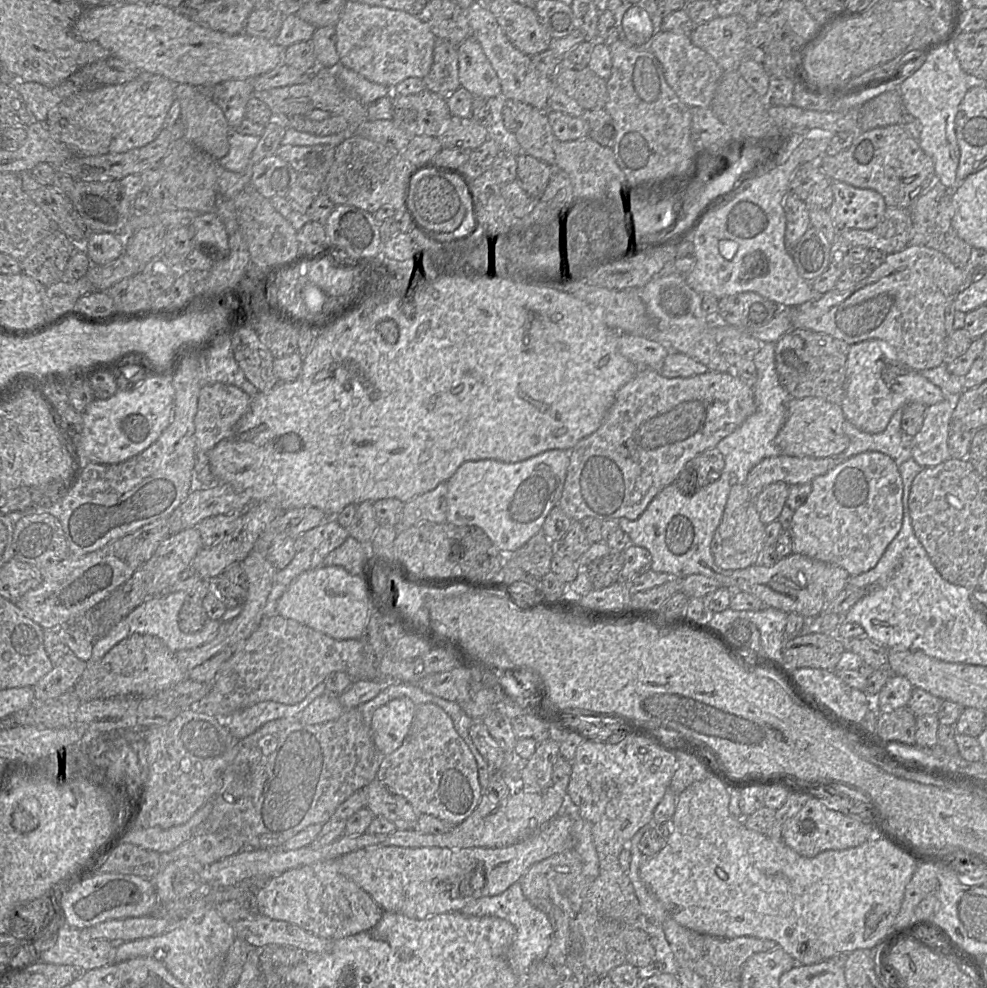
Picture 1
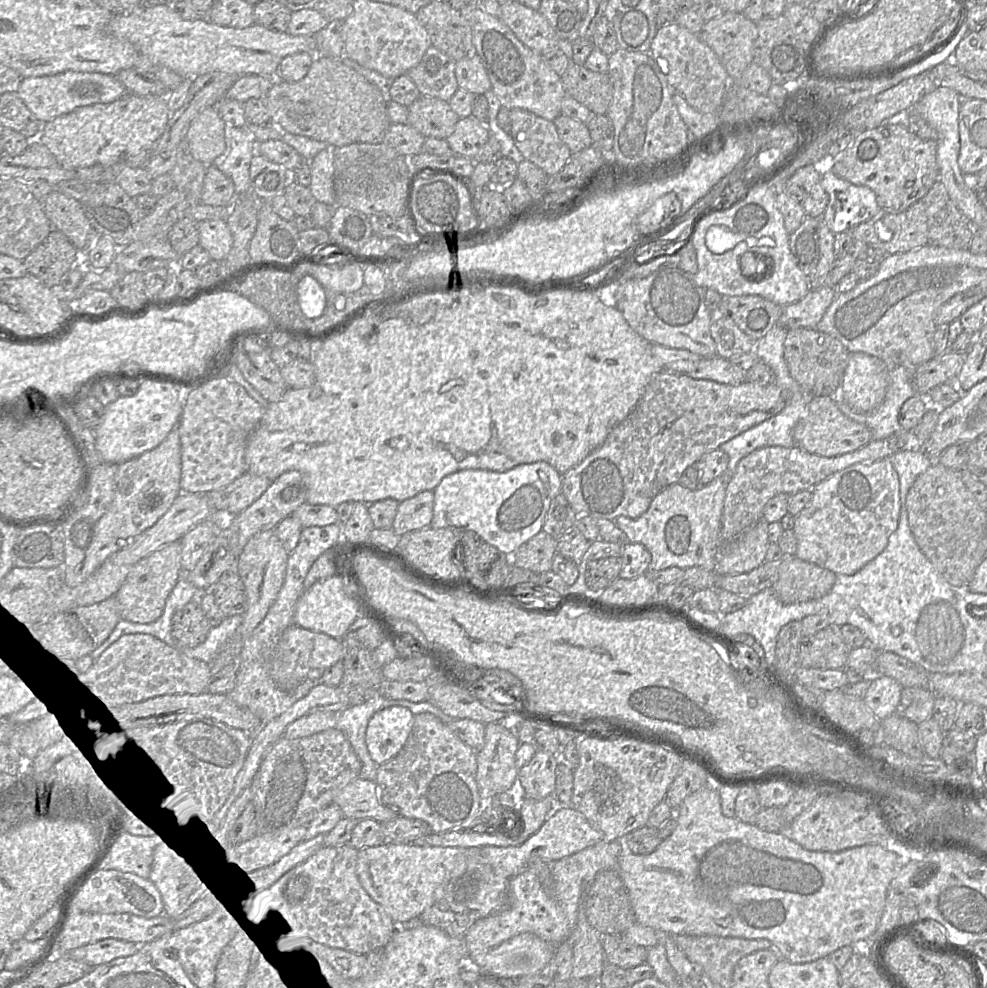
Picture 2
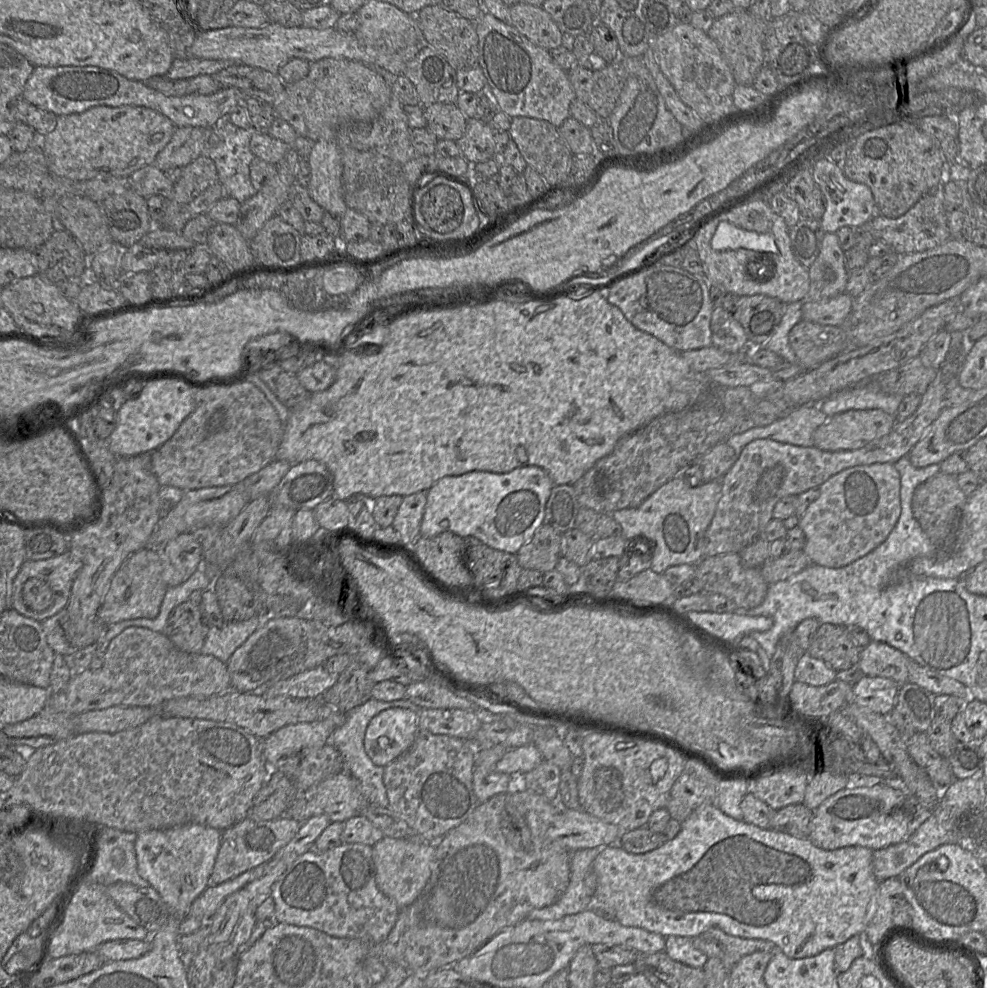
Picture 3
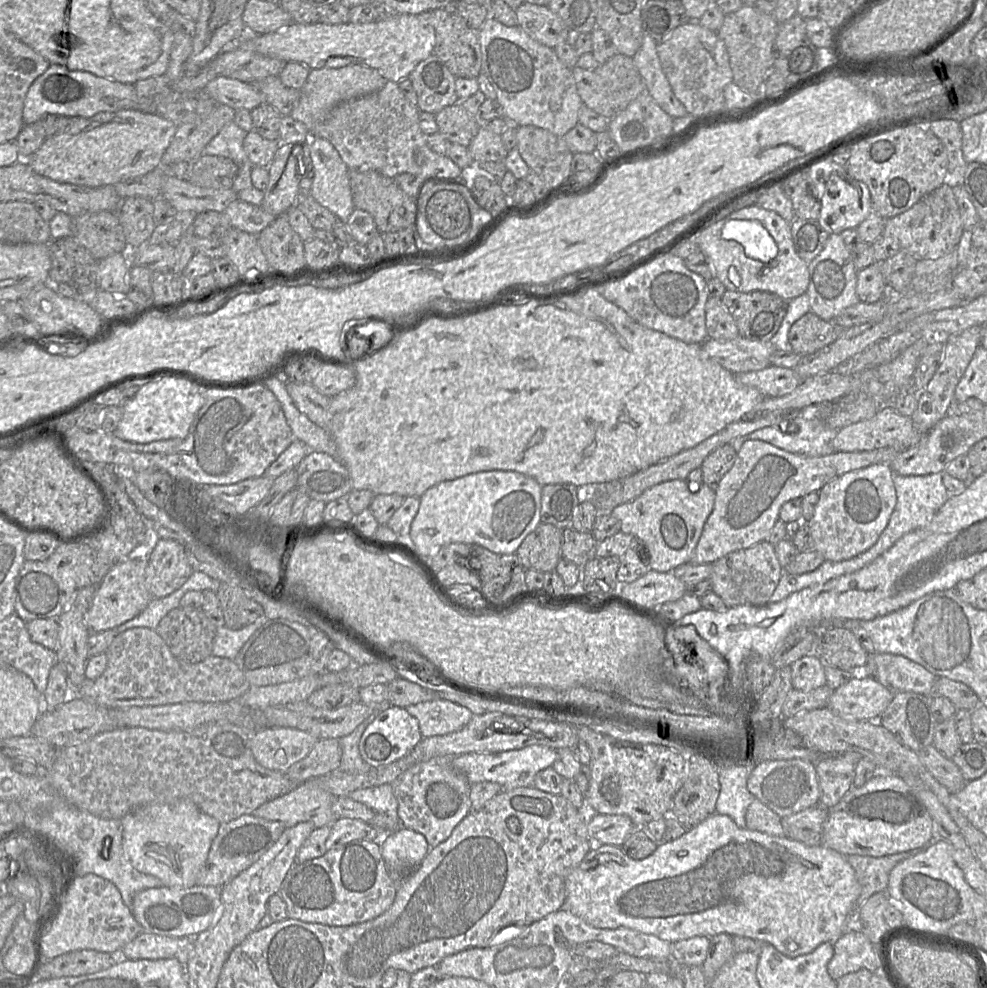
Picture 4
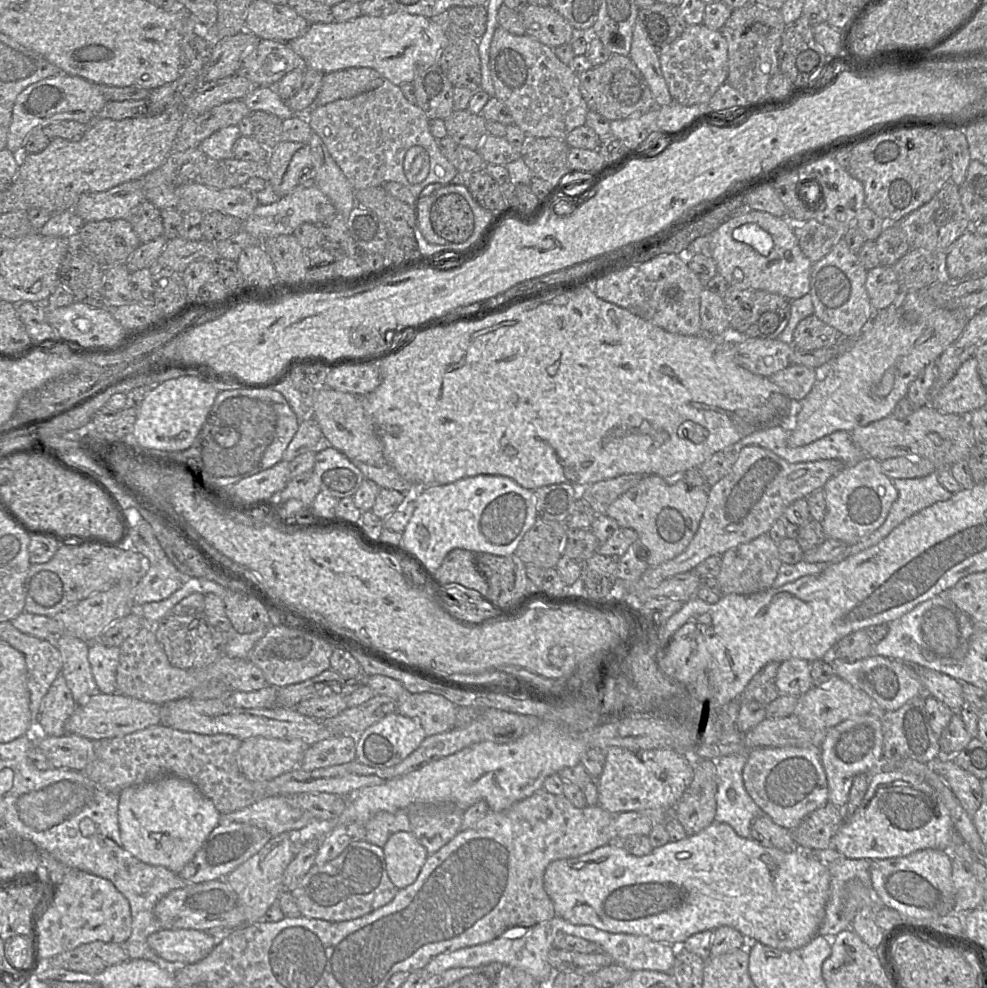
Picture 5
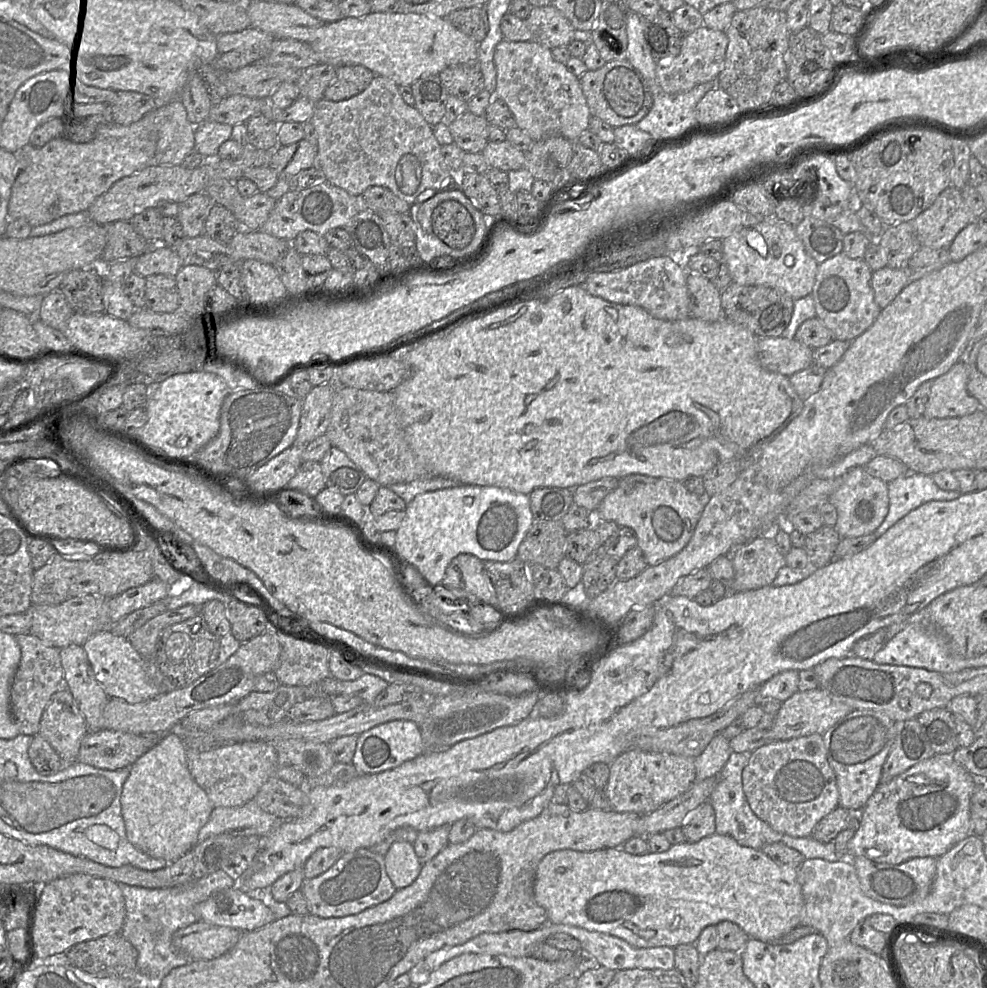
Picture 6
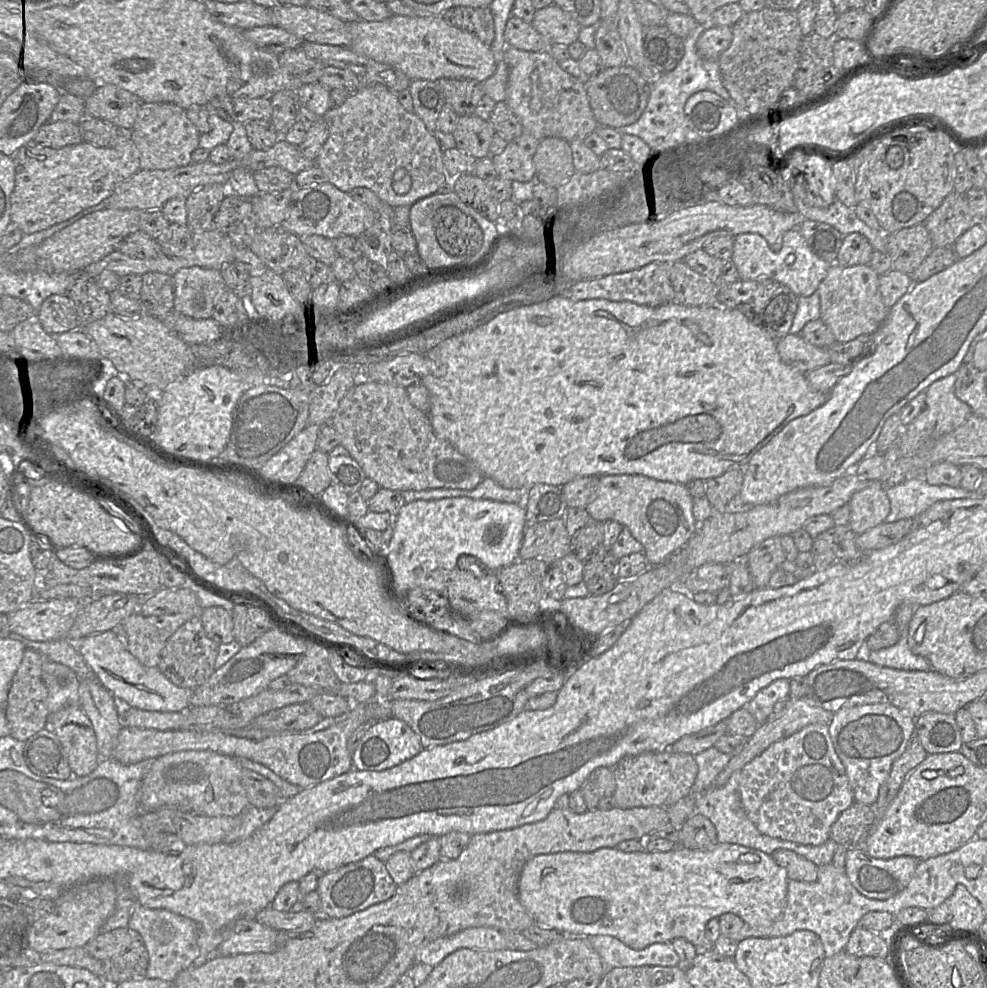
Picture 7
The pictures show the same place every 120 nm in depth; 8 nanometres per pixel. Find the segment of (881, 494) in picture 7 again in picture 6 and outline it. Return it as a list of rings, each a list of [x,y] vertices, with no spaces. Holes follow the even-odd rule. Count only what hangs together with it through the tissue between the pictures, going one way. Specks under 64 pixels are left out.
[[[854,467],[839,479],[839,486],[829,500],[837,511],[837,521],[833,528],[840,537],[865,536],[874,533],[888,513],[888,485],[869,475],[864,467]]]

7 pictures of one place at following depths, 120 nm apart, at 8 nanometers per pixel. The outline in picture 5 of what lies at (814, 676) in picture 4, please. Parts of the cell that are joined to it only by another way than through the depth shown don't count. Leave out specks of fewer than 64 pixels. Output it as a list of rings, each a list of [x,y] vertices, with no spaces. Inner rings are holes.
[[[798,658],[781,662],[774,679],[779,694],[800,697],[810,690],[814,686],[810,666],[810,662]]]

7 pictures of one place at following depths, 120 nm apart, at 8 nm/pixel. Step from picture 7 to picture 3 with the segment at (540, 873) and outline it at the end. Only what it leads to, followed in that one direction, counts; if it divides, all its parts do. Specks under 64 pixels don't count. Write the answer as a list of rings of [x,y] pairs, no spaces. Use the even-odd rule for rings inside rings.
[[[715,803],[702,805],[681,823],[677,836],[658,848],[644,853],[632,854],[621,846],[607,846],[594,860],[593,871],[597,876],[597,886],[590,901],[590,909],[601,917],[619,922],[624,926],[643,928],[649,932],[668,936],[695,938],[711,928],[718,928],[726,934],[745,939],[762,939],[773,942],[790,959],[815,956],[825,949],[833,949],[854,935],[864,932],[877,911],[877,890],[879,882],[872,870],[873,850],[862,846],[824,850],[816,847],[809,839],[793,837],[789,834],[762,829],[755,825],[737,821],[724,814]]]

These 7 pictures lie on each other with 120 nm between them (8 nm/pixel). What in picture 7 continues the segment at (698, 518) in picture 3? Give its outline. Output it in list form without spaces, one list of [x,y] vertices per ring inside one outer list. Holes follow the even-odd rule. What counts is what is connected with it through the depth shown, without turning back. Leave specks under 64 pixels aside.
[[[637,474],[603,475],[599,476],[598,488],[585,509],[591,521],[613,520],[627,527],[643,545],[648,565],[654,567],[679,551],[696,531],[693,499],[686,486],[680,483]]]

